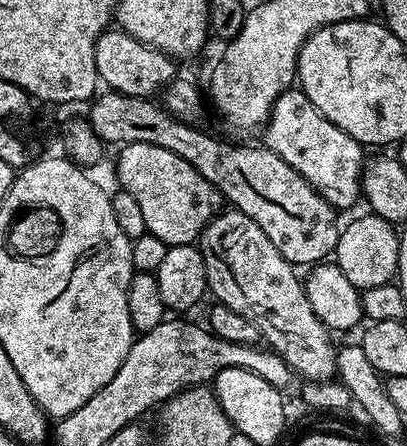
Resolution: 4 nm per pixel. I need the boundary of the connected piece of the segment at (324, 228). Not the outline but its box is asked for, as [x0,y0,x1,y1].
[88,89,340,265]

